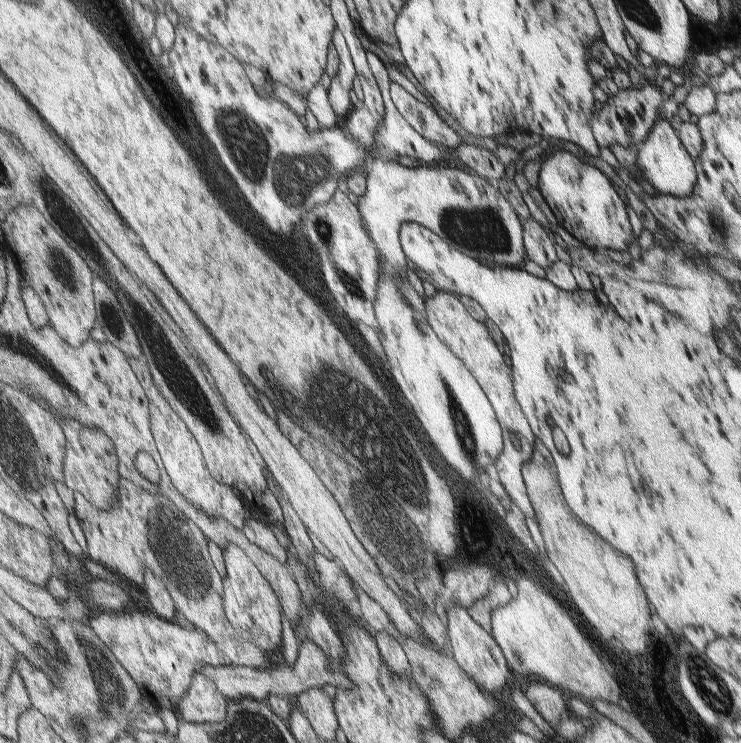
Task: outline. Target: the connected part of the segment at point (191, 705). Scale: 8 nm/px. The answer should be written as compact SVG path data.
M200 671L191 676L191 686L177 703L177 712L190 723L220 723L225 720L228 700Z

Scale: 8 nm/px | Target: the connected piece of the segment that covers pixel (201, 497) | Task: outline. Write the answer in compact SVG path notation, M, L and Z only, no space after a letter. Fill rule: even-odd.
M128 357L127 360L148 398L151 434L161 457L162 465L165 467L166 473L174 487L191 504L194 504L206 515L224 518L235 528L242 529L246 518L248 518L248 513L244 510L244 504L242 504L240 496L231 487L217 482L212 477L205 464L198 442L190 433L187 425L170 407L167 399L158 391L146 360L144 358L136 359L135 357Z

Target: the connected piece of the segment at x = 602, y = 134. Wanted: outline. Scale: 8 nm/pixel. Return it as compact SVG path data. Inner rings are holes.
M643 81L642 85L640 90L633 87L620 89L616 96L609 96L608 102L600 110L592 113L590 126L599 146L610 147L612 144L620 144L624 148L638 148L646 140L661 114L664 95L658 86L647 81Z

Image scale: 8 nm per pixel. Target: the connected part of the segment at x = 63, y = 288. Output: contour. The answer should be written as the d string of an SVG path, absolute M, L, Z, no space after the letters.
M24 204L11 211L3 222L3 230L21 273L43 299L53 328L75 347L83 346L92 338L94 327L99 326L94 270L36 206Z

